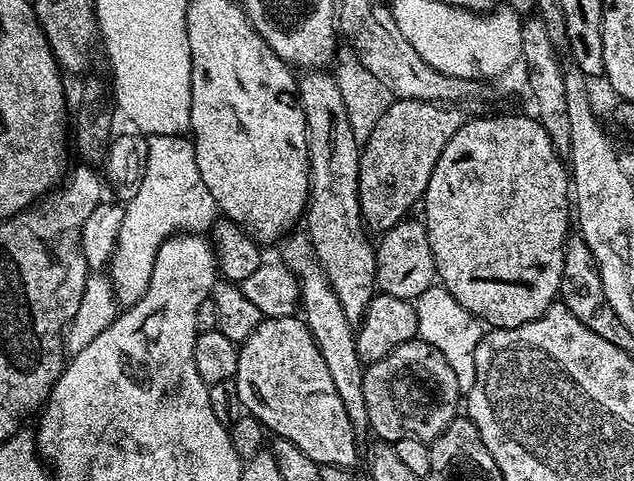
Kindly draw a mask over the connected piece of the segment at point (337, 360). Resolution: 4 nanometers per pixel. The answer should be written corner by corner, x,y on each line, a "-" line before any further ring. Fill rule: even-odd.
298,231
287,236
281,242
280,260
287,265
301,282
300,313
314,342
320,347
320,355
324,355
324,363
328,363
328,375
332,375
332,383
336,383
336,391
340,391
340,399
344,399
344,411
348,411
348,419
352,423
355,434
370,433
368,407
364,407
364,387
362,374
364,366
356,351
356,329
344,315
344,307
340,307
340,299
336,299
336,291
328,283
322,265
314,257
314,249
310,246
309,236

